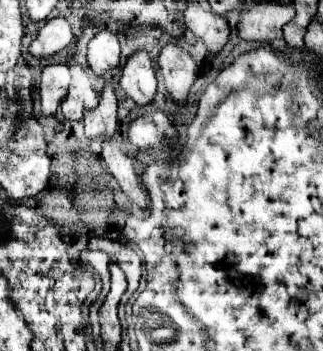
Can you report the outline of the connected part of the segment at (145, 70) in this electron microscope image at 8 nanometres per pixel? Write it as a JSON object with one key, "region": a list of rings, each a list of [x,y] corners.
{"region":[[[137,51],[135,55],[129,57],[127,65],[123,67],[119,85],[135,105],[143,107],[153,103],[157,93],[157,79],[153,63],[145,51]]]}

